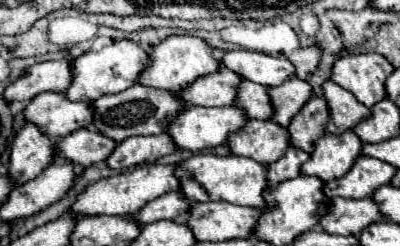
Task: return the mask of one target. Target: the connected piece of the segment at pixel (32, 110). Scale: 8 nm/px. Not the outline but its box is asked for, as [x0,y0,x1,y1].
[25,92,95,138]

